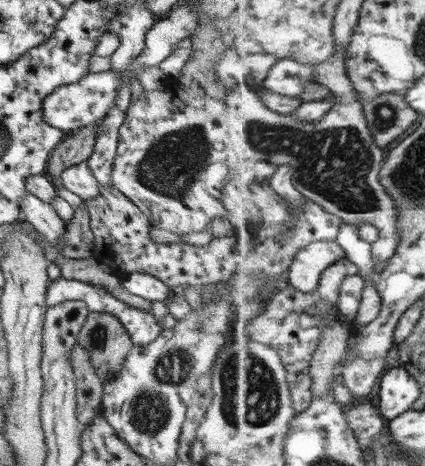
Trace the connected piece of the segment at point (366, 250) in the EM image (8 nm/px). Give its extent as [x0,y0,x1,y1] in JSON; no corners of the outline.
[338,223,377,282]

